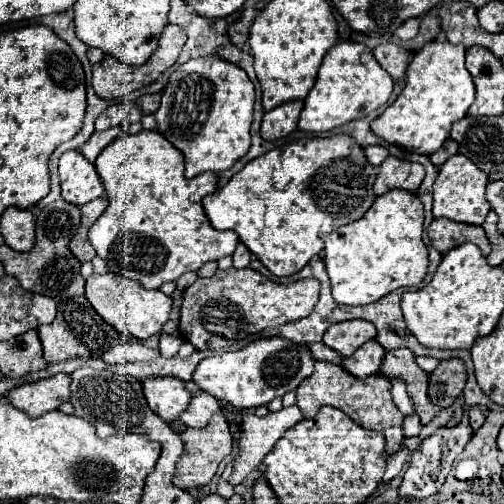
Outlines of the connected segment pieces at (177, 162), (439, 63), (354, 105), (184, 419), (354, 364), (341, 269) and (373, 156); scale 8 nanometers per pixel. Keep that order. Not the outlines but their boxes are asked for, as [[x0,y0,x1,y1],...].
[[89,131,239,289],[371,41,475,155],[299,41,393,133],[181,391,221,427],[341,339,385,379],[325,191,429,305],[365,145,389,167]]

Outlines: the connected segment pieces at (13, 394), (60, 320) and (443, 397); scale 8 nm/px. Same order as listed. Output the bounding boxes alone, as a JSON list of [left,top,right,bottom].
[[9,373,71,417],[39,295,127,363],[429,359,467,407]]

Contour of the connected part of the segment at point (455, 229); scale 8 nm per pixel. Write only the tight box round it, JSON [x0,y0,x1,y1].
[427,219,491,255]

